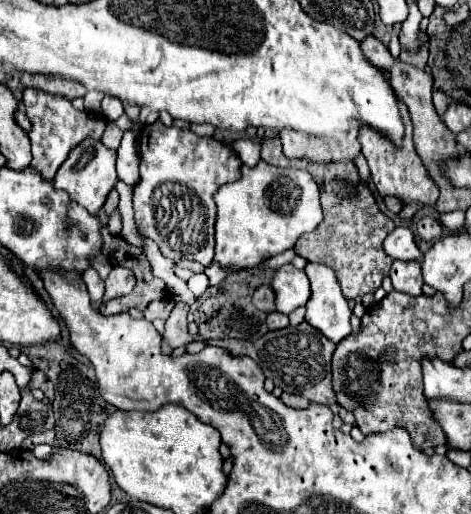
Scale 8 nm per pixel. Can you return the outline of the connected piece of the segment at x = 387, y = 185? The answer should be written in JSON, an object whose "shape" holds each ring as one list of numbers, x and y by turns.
{"shape":[[399,102,399,112,401,112,403,126,405,126,403,144,395,146,379,130,375,130,371,126,361,126,361,130,359,130,361,152,367,158,367,164,369,164,369,170,371,170,371,178,375,182,375,188,377,188,379,196,397,196,397,198,405,200,407,204,421,202,423,206,433,206,437,202,437,198,439,198,439,188,435,186,435,182,431,182,431,176,427,174,421,158,415,152,413,138,411,138,413,126,411,126,411,118,407,114,407,106,403,102]]}

